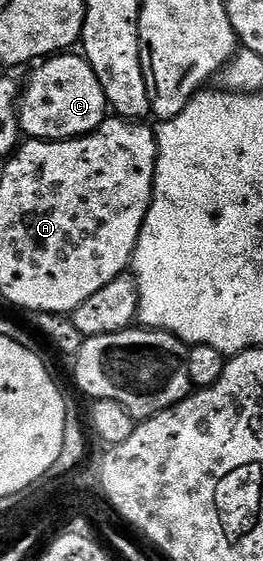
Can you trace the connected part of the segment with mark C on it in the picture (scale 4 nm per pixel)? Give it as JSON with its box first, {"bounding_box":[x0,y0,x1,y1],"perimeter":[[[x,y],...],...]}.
{"bounding_box":[17,52,109,142],"perimeter":[[[60,52],[40,61],[22,87],[17,103],[20,131],[28,139],[60,142],[92,134],[109,117],[107,97],[97,80],[97,72],[79,52]]]}

